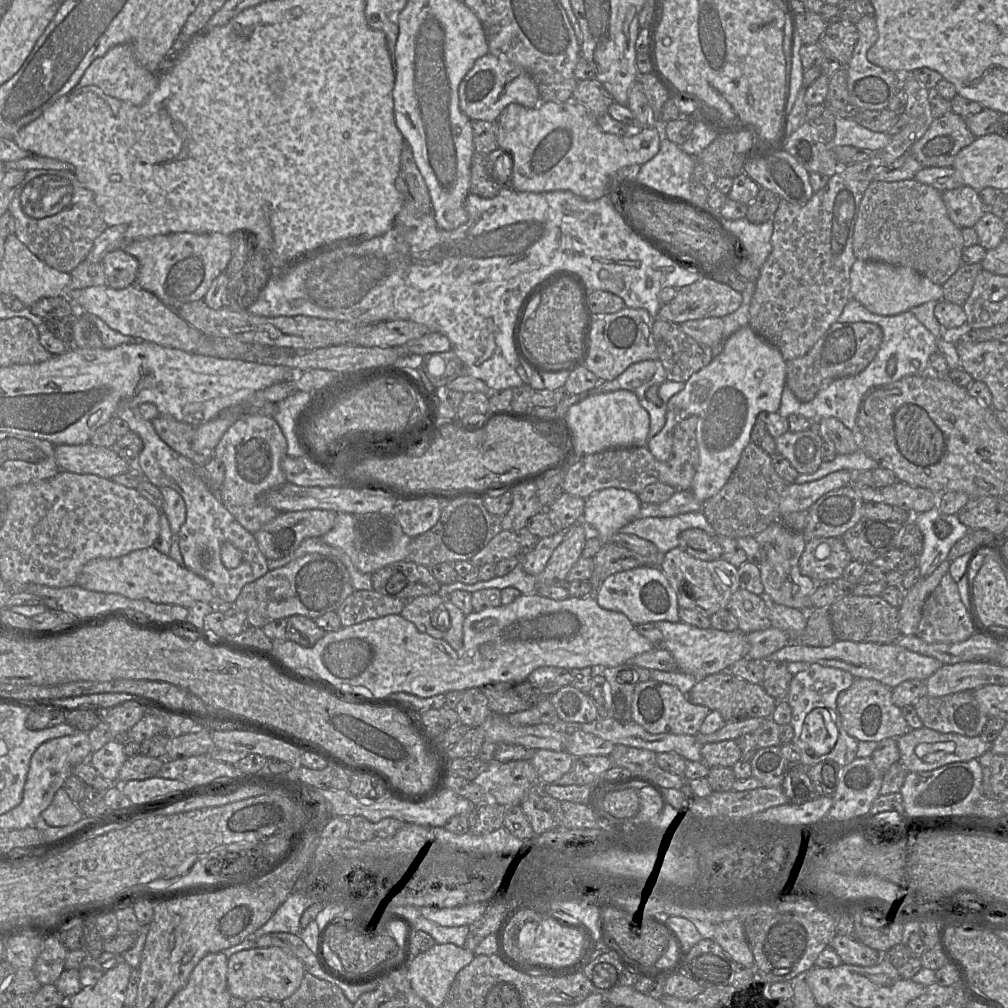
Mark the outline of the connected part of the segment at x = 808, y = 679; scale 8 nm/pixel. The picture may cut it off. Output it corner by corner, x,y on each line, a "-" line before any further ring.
810,664
792,677
786,701
792,709
792,742
800,749
800,762
804,766
811,767
823,760
833,760
843,767
857,757
859,741
845,731
837,708
839,693
850,687
854,679
845,670
819,664

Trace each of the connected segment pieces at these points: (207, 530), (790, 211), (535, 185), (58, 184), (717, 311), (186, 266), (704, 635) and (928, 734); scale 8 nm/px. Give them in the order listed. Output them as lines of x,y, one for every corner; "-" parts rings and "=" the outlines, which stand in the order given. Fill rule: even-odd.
122,406
118,411
118,417
127,422
130,431
136,433
143,442
143,449
136,459
136,468
146,480
155,486
170,487
176,490
184,499
186,504
186,520
179,531
179,546
185,561
185,567
195,574
206,579
213,587
213,594
217,602
234,603
242,588
258,578
265,575
269,569
268,559
261,552
254,534
246,530
227,510
221,502
217,492
212,491
206,485
206,472
204,466
197,466
189,458
177,453
166,444
155,431
152,422
145,420
139,411
139,407
-
225,541
232,543
241,550
243,560
234,569
228,569
221,560
221,544
=
912,73
902,75
901,88
906,93
905,125
898,134
890,137
890,142
885,148
875,150
874,156
866,161
840,167
836,174
829,178
827,186
814,192
811,199
802,206
780,200
773,219
772,252
763,264
756,281
756,289
750,302
748,326
760,338
776,347
785,362
804,356
840,317
850,300
850,271
856,260
853,253
853,231
861,199
874,180
877,170
890,165
908,152
925,134
934,119
928,89
=
572,100
564,103
540,102
531,109
512,103
502,111
497,123
498,146
513,158
512,189
536,193
566,190
586,200
603,197
607,182
620,169
634,164
643,165
651,160
659,152
662,139
661,127
651,122
644,128
633,129
623,137
606,133
583,105
=
31,169
17,187
8,211
15,220
15,235
41,261
59,272
71,273
86,260
96,238
108,227
92,191
83,187
73,172
59,169
=
712,278
676,288
674,298
664,304
655,319
681,324
688,320
710,317
722,318
735,312
742,303
742,295
=
170,233
127,242
123,249
139,262
136,285
154,294
166,306
178,308
183,304
202,300
213,280
225,271
232,255
232,236
221,233
=
650,622
662,632
662,647
667,649
675,659
677,670
692,675
697,680
711,674
728,671
737,661
747,658
747,634
740,630
722,631
712,627
701,629
690,624
679,622
=
922,727
911,729
906,734
897,738
900,752
898,763
908,772
931,771
946,764
955,762
967,762
978,759
989,751
992,743
981,736
968,737
957,733
940,733
938,731

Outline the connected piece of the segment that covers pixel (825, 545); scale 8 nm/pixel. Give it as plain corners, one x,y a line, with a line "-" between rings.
841,537
807,540
799,559
799,571
818,583
842,577
852,557

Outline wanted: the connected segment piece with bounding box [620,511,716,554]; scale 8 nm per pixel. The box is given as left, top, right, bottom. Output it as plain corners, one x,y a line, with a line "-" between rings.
702,511
672,517
637,518
621,528
620,532
646,539
654,543
662,554
666,554
679,547
679,534
690,528
702,529
708,535
716,536

